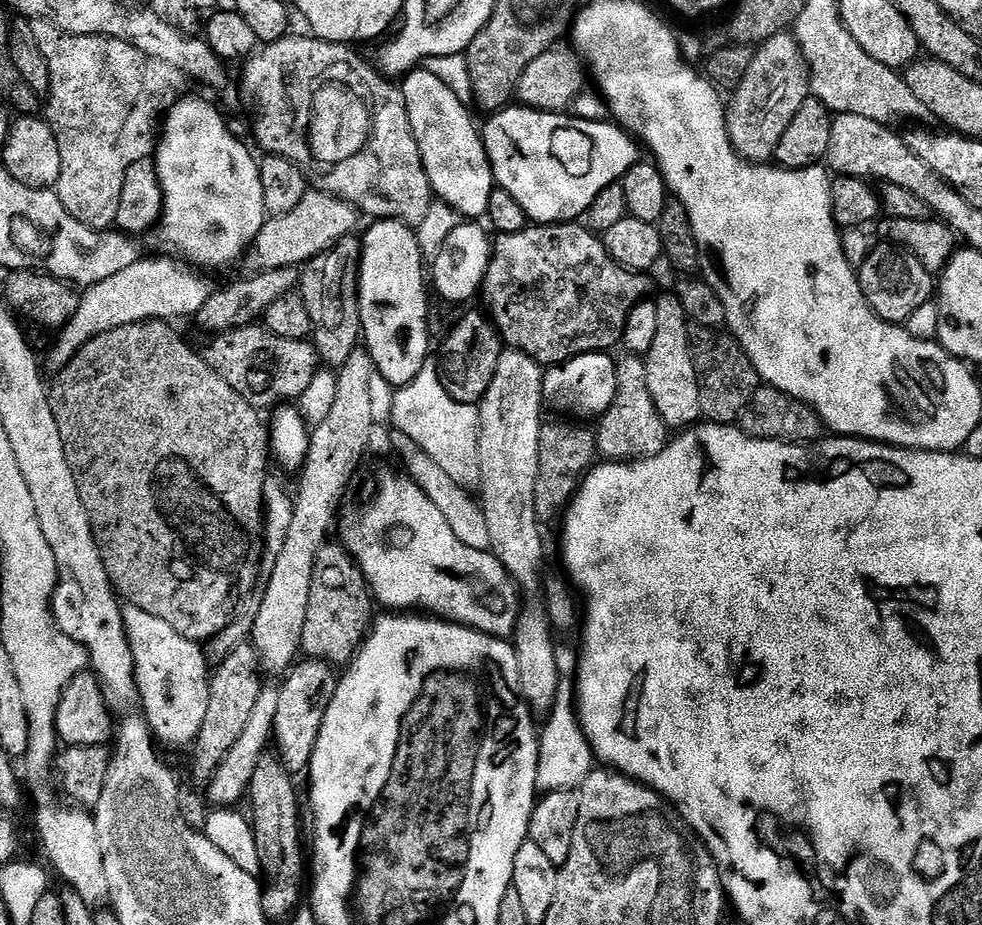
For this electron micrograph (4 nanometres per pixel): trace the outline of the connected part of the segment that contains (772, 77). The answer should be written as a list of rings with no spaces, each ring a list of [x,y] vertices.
[[[757,58],[750,62],[746,78],[731,93],[732,101],[727,101],[728,133],[732,147],[739,156],[749,162],[768,162],[786,134],[794,114],[802,107],[810,95],[810,77],[808,63],[803,58],[796,60],[764,60]]]

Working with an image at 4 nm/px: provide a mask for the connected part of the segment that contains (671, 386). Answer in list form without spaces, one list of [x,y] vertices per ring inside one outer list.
[[[675,294],[655,297],[658,306],[658,335],[654,346],[648,351],[644,360],[646,366],[646,384],[650,386],[650,396],[658,414],[668,423],[669,429],[687,430],[701,419],[700,390],[702,381],[692,357],[692,347],[688,337],[689,318],[682,310],[682,302]]]

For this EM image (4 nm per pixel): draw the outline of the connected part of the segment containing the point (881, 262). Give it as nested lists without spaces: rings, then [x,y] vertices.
[[[880,242],[880,245],[865,258],[864,265],[859,265],[858,275],[860,285],[870,302],[870,306],[880,317],[891,324],[899,324],[902,326],[910,318],[910,314],[914,314],[914,310],[919,310],[920,307],[933,303],[933,273],[928,272],[926,266],[922,266],[922,262],[918,262],[918,258],[914,258],[914,254],[910,254],[904,248],[899,248],[897,244]]]

